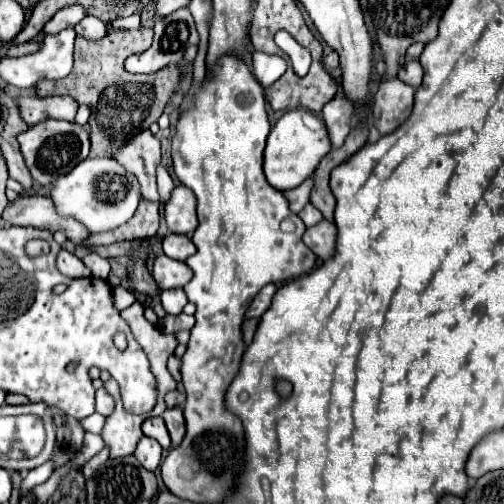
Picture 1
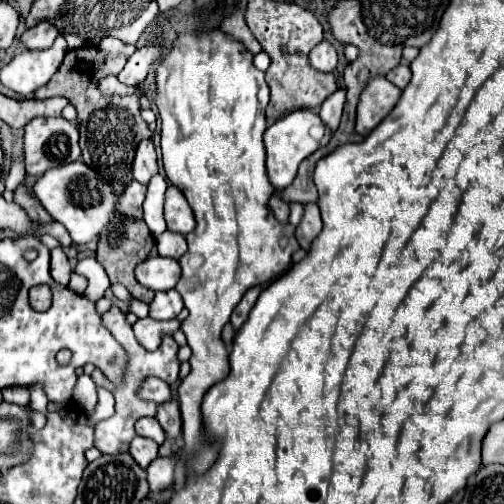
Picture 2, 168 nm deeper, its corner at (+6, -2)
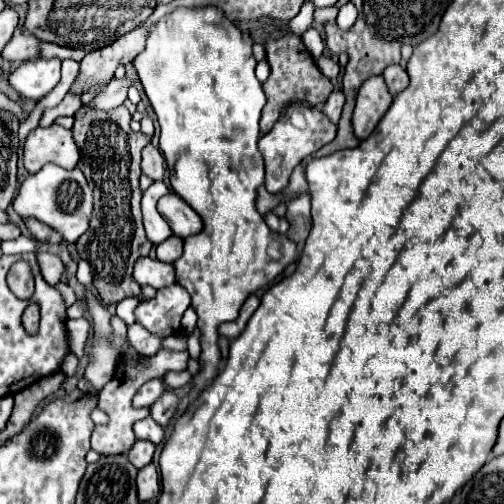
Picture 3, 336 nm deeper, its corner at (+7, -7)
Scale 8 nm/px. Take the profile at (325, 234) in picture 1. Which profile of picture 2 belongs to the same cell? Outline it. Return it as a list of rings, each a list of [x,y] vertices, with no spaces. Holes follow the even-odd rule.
[[[309,203],[309,205],[303,205],[303,207],[305,207],[305,215],[301,217],[301,223],[295,229],[295,237],[297,237],[299,245],[301,245],[301,249],[309,251],[311,241],[323,229],[323,221],[321,221],[321,215],[319,215],[319,207],[315,203]]]

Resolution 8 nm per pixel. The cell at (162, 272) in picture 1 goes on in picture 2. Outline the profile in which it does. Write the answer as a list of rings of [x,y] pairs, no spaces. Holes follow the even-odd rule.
[[[147,257],[135,267],[135,279],[153,291],[173,289],[181,277],[181,267],[169,257]]]

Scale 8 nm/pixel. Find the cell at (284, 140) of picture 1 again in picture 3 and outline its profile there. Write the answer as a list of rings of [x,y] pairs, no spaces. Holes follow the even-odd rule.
[[[308,104],[288,106],[282,112],[280,120],[274,124],[274,128],[258,140],[258,148],[260,148],[260,152],[264,156],[264,162],[266,162],[266,184],[264,184],[266,190],[272,192],[272,194],[282,192],[290,182],[292,170],[306,156],[320,150],[324,144],[332,142],[334,138],[336,138],[336,126],[320,110],[314,110]]]

